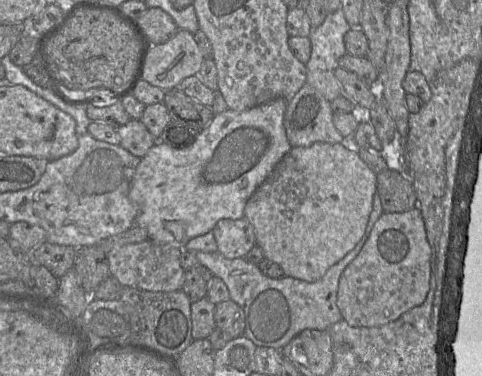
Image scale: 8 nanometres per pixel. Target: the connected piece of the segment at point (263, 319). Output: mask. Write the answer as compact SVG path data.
M376 189L372 199L372 210L362 238L351 251L329 267L325 274L314 282L289 276L270 278L261 272L257 264L247 261L244 257L228 259L219 251L211 253L197 251L195 255L199 264L224 281L229 290L230 299L244 310L245 329L242 336L250 339L257 347L272 347L282 350L303 330L327 330L342 319L336 303L339 278L345 267L362 249L373 225L382 213L383 209Z

